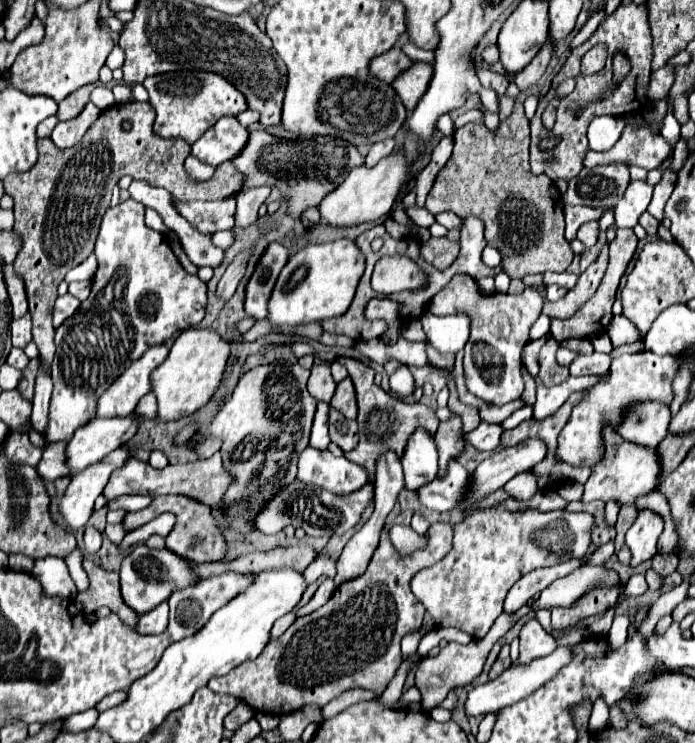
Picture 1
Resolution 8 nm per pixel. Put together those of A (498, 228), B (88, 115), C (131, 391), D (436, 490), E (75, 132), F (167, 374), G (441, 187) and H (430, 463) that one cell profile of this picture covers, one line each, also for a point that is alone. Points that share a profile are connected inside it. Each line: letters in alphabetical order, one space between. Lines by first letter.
A G
B E
C
D
F
H

